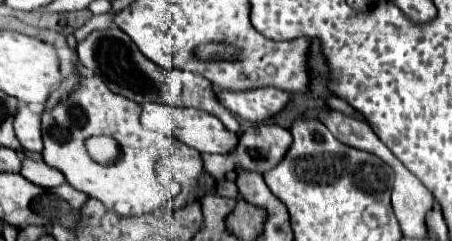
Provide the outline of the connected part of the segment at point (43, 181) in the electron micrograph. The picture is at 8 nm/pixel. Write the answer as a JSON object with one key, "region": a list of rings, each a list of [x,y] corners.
{"region":[[[31,158],[21,160],[21,172],[19,174],[41,188],[55,188],[55,186],[61,186],[65,182],[65,176],[59,170],[47,166],[45,162],[35,162]]]}

